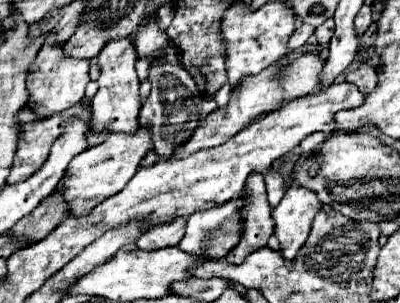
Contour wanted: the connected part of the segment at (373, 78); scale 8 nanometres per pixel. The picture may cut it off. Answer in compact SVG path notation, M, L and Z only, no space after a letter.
M361 63L361 65L351 67L351 69L347 71L347 75L343 73L339 81L353 83L353 85L357 85L357 89L359 89L363 95L367 95L367 93L371 93L371 91L375 89L375 85L377 85L377 69L371 67L369 63Z

